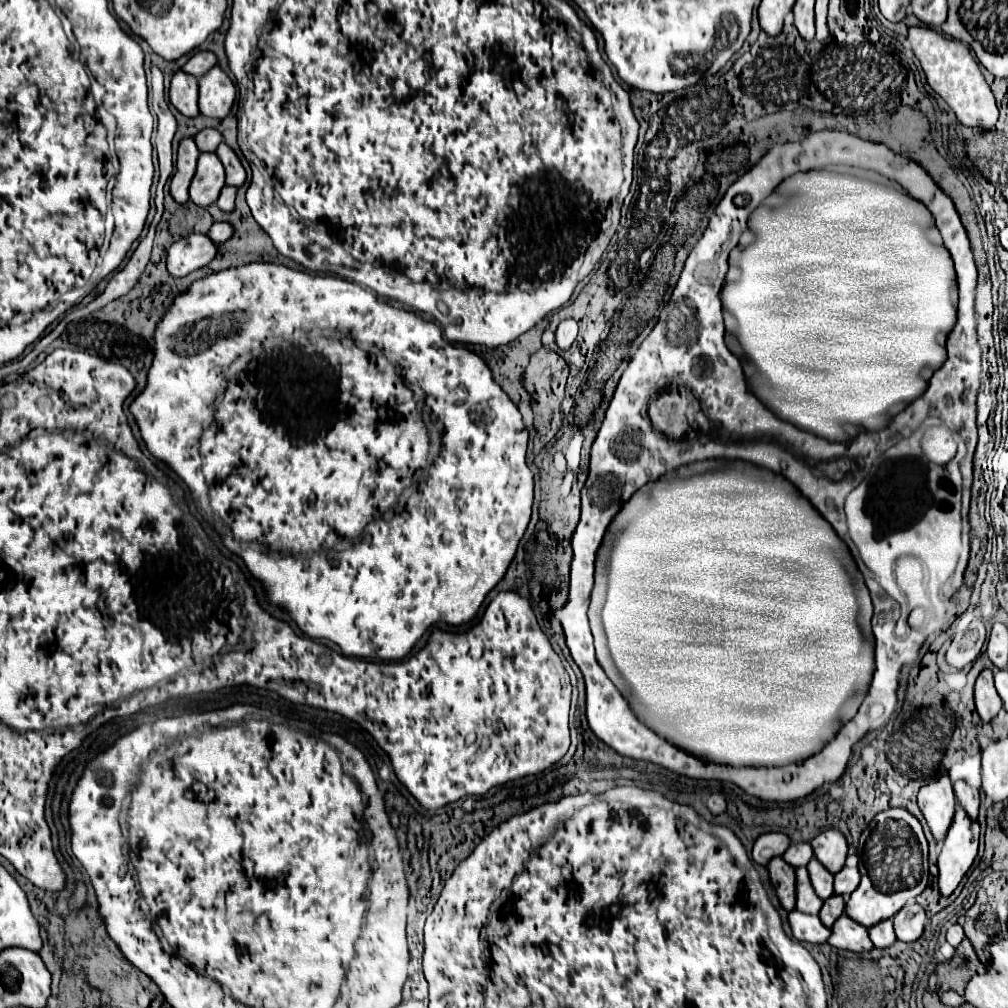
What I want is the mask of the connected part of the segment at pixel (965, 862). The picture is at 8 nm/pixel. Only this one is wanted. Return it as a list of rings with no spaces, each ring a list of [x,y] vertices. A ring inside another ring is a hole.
[[[957,808],[939,854],[939,892],[949,896],[965,872],[971,868],[979,850],[979,822]]]

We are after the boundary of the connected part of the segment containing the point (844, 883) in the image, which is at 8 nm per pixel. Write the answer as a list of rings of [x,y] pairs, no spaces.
[[[845,866],[841,872],[837,872],[835,876],[835,894],[841,896],[849,896],[857,886],[859,886],[859,868],[849,868]]]

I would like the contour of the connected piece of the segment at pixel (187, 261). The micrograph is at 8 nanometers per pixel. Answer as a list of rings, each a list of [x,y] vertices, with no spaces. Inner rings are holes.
[[[193,232],[177,240],[167,252],[167,270],[171,276],[187,276],[189,272],[207,266],[217,254],[217,244],[209,234]]]

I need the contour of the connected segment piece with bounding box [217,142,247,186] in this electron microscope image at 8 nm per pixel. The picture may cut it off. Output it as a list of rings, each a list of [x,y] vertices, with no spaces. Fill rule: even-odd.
[[[221,142],[221,146],[217,148],[217,156],[219,156],[219,160],[221,160],[223,166],[225,166],[227,184],[229,184],[229,186],[241,186],[241,184],[245,182],[247,174],[245,174],[245,168],[243,168],[239,156],[233,152],[233,148],[227,146],[225,142]]]

